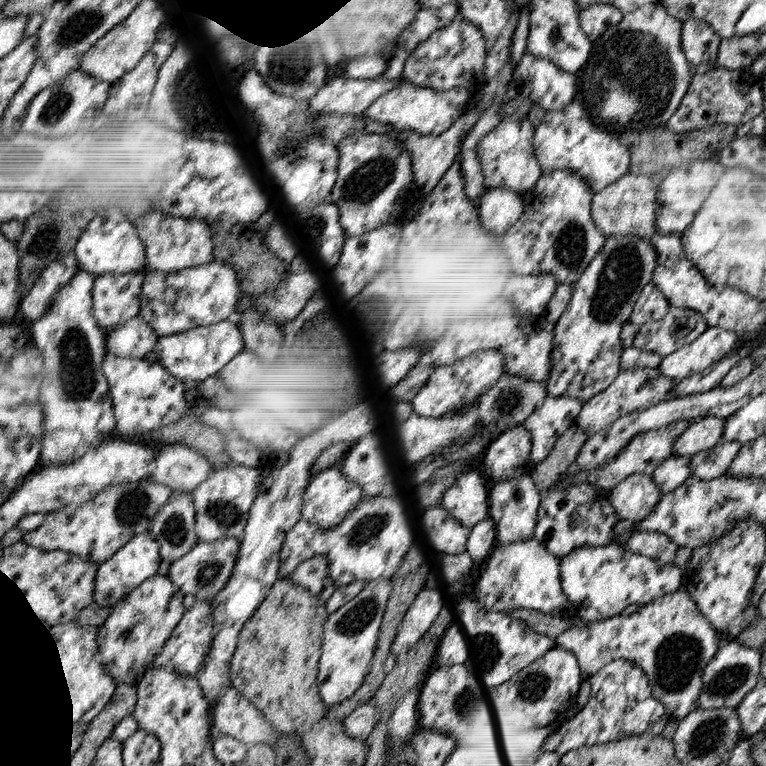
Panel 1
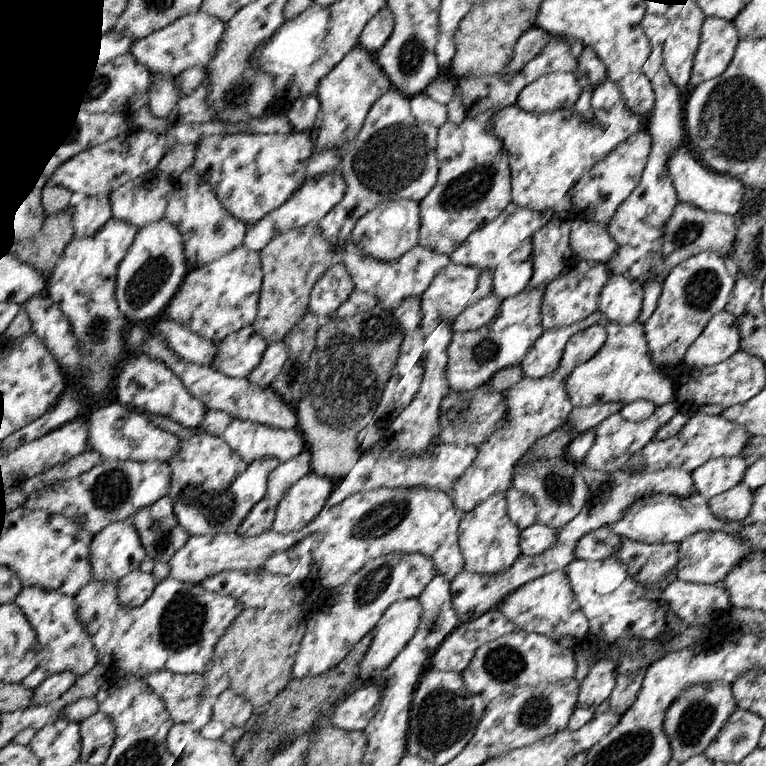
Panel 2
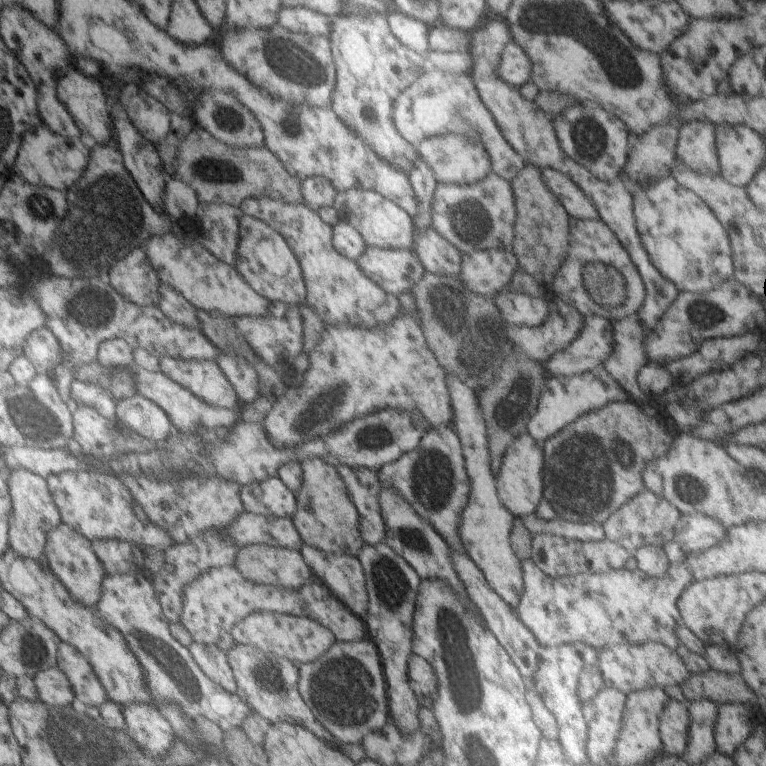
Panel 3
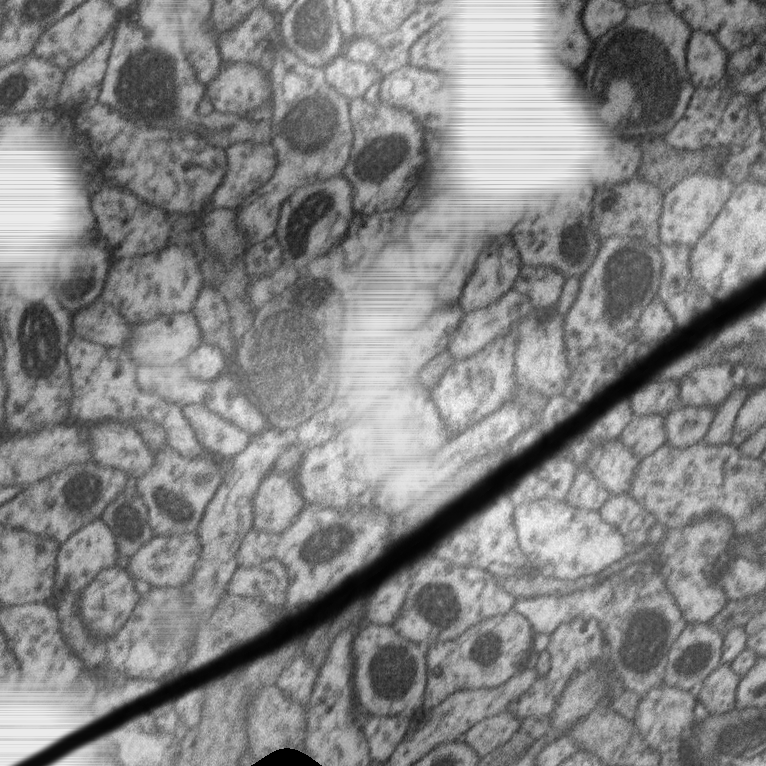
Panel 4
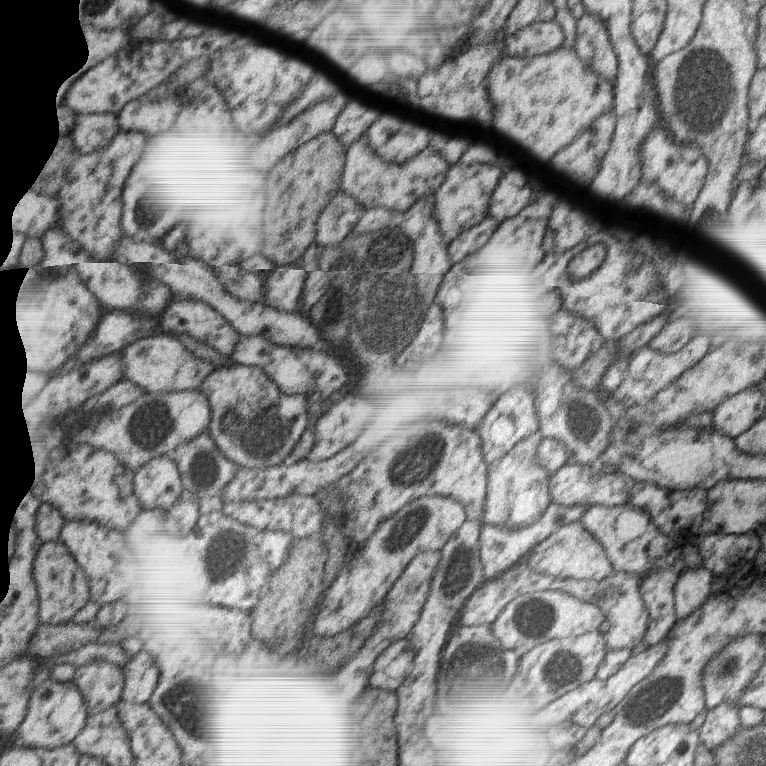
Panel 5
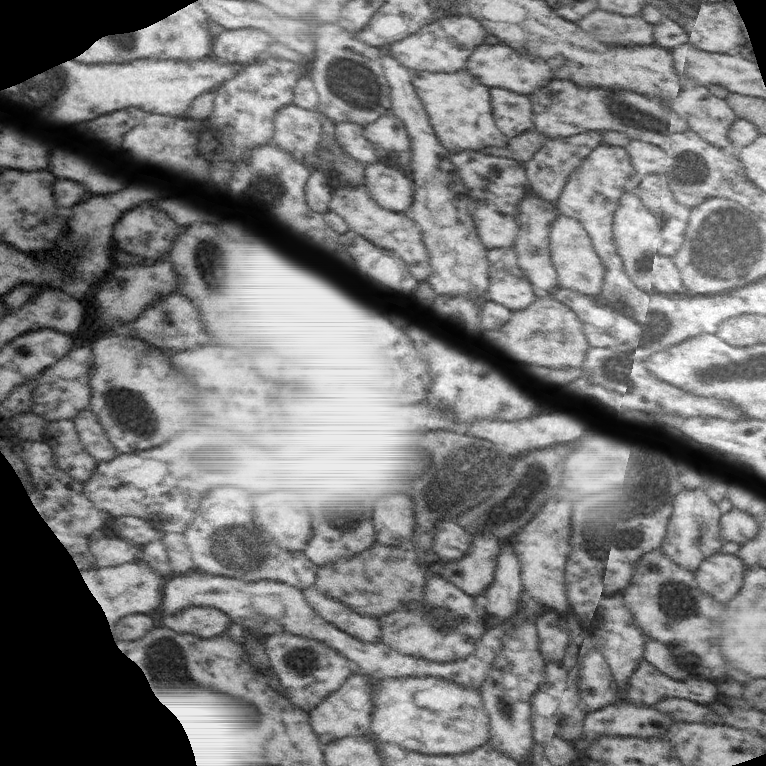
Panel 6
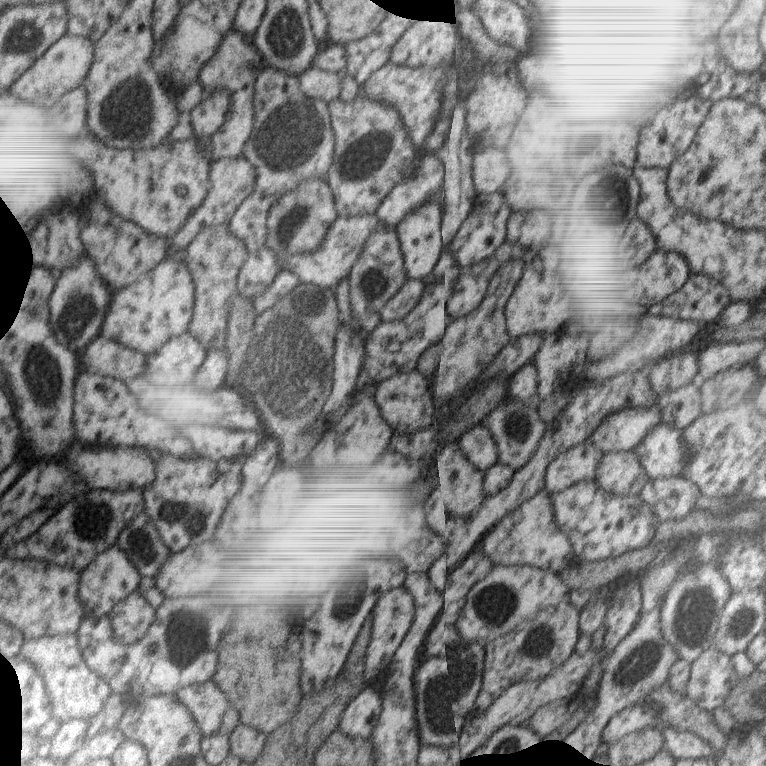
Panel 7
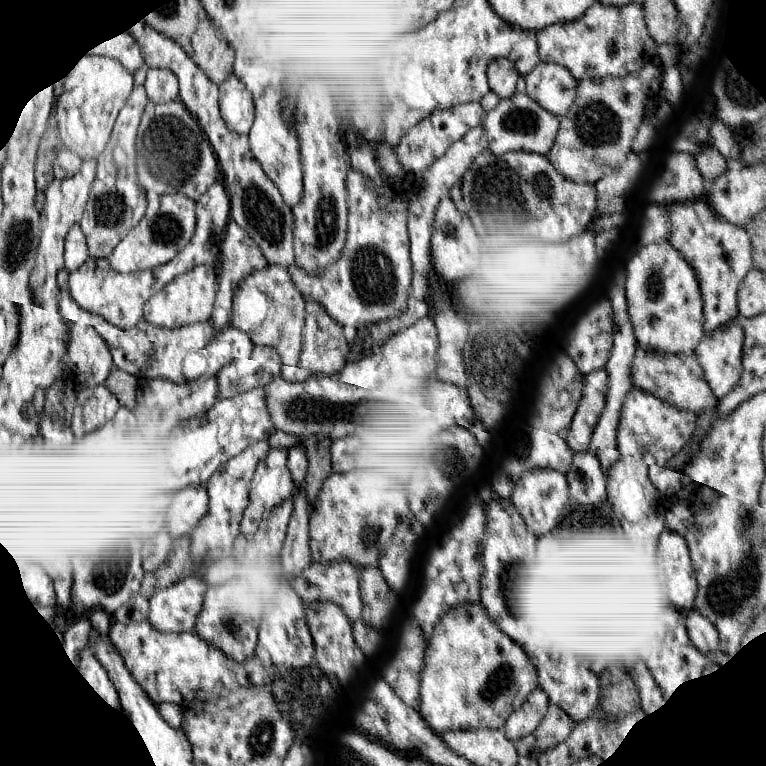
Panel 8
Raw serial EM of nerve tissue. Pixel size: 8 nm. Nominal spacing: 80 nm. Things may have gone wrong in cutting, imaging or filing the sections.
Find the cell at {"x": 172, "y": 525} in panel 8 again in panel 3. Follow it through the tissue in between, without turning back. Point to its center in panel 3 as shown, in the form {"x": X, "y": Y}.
{"x": 138, "y": 416}

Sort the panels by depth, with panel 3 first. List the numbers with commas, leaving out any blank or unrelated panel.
3, 6, 8, 5, 2, 7, 4, 1

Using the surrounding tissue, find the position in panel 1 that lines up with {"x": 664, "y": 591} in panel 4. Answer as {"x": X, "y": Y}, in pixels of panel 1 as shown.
{"x": 699, "y": 617}

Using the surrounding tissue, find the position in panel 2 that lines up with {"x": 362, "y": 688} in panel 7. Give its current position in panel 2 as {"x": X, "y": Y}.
{"x": 359, "y": 687}

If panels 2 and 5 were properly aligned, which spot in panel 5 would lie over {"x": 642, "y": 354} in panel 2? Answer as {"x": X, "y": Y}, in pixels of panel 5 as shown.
{"x": 644, "y": 273}

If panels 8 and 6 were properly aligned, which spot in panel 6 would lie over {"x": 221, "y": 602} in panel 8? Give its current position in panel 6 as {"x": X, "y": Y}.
{"x": 291, "y": 189}

